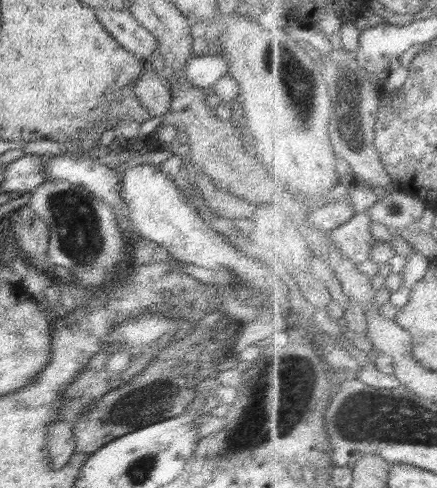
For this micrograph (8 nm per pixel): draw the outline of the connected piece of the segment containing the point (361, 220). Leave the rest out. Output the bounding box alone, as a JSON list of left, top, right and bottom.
[329,213,377,263]

